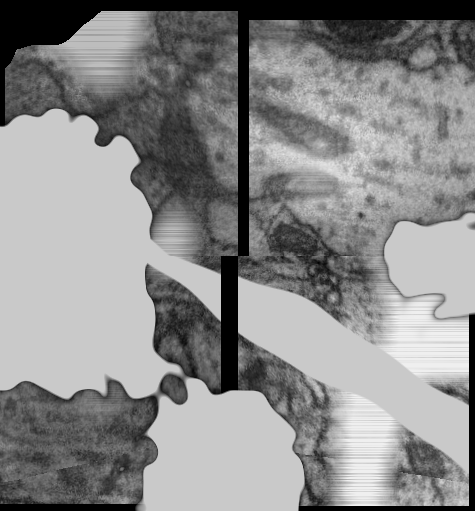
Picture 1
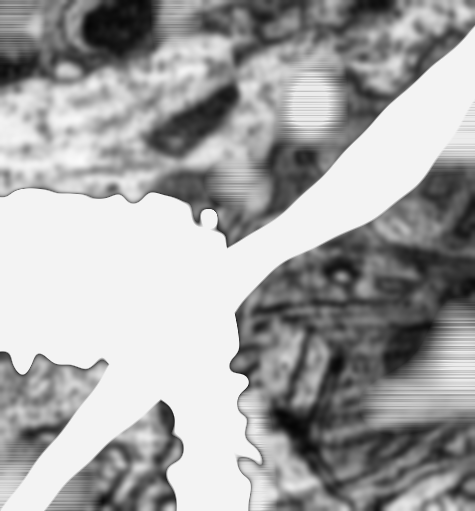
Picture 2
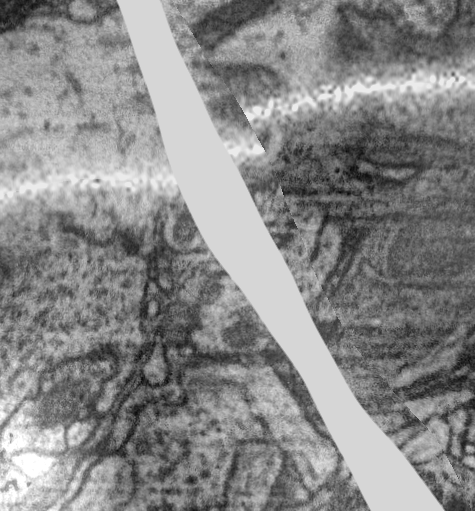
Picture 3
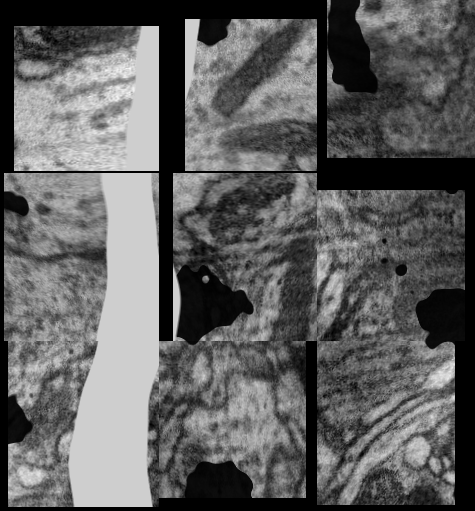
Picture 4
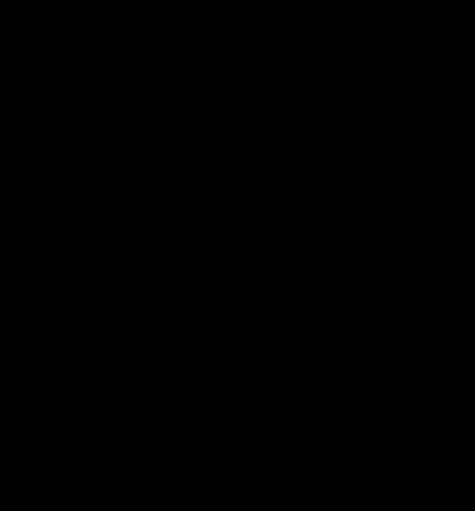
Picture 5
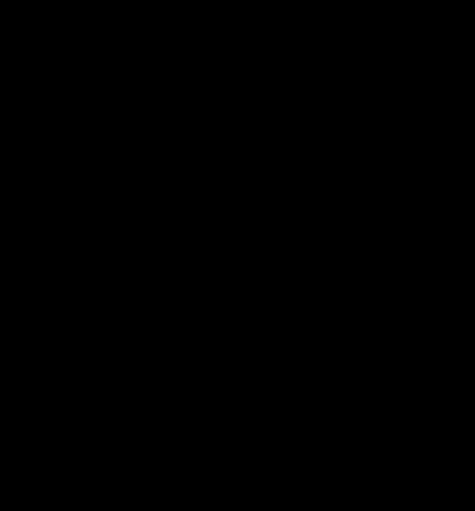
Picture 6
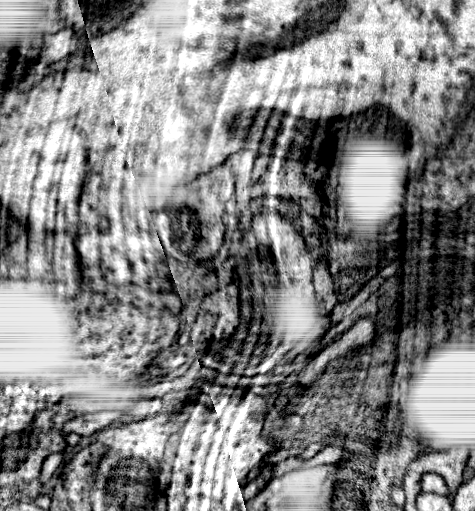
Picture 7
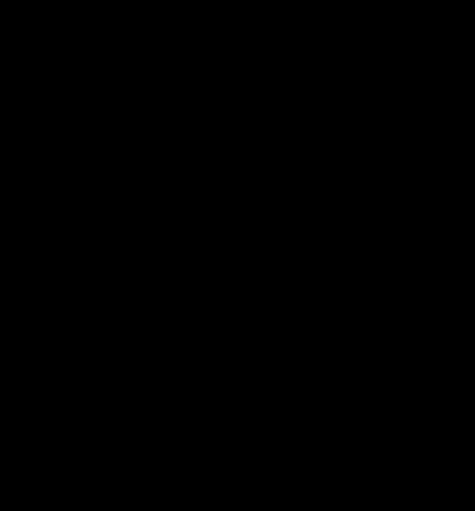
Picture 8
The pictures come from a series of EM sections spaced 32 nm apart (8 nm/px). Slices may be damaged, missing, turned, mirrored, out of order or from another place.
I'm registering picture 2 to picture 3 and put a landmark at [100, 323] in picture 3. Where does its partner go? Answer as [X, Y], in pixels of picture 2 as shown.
[76, 388]

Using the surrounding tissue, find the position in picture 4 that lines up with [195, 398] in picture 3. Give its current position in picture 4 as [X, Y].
[235, 401]

